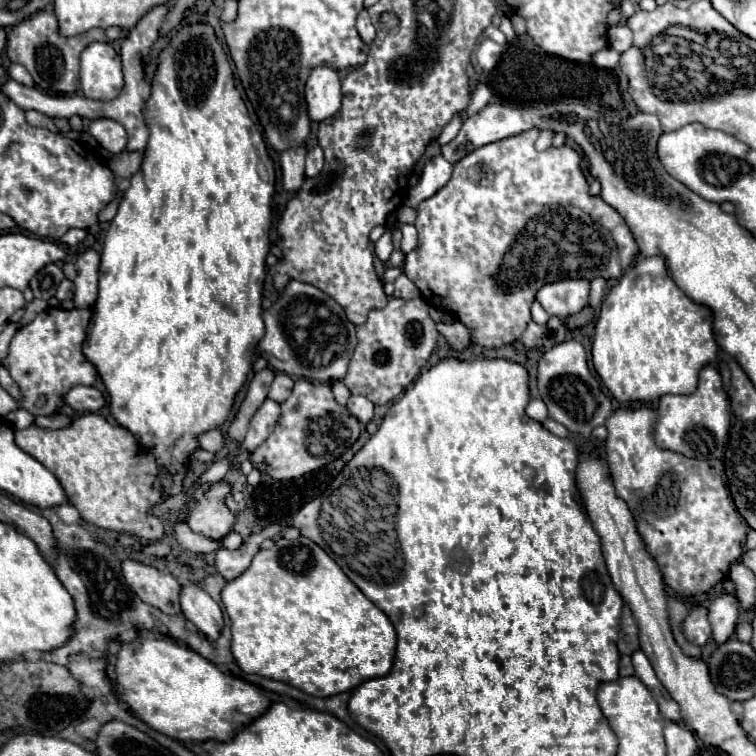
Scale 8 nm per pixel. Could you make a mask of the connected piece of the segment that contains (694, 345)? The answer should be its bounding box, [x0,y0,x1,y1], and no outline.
[592,257,718,401]

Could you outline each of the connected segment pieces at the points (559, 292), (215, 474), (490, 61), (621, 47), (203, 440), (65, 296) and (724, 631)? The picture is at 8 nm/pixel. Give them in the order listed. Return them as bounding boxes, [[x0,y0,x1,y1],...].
[[536,279,590,319],[200,457,232,483],[476,39,504,71],[608,25,632,53],[200,429,226,453],[56,279,74,301],[708,595,738,643]]

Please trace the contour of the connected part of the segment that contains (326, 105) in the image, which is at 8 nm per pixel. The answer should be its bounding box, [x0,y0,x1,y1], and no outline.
[306,65,342,121]

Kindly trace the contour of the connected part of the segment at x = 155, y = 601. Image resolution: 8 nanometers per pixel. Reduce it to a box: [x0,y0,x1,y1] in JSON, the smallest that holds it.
[122,561,182,615]

